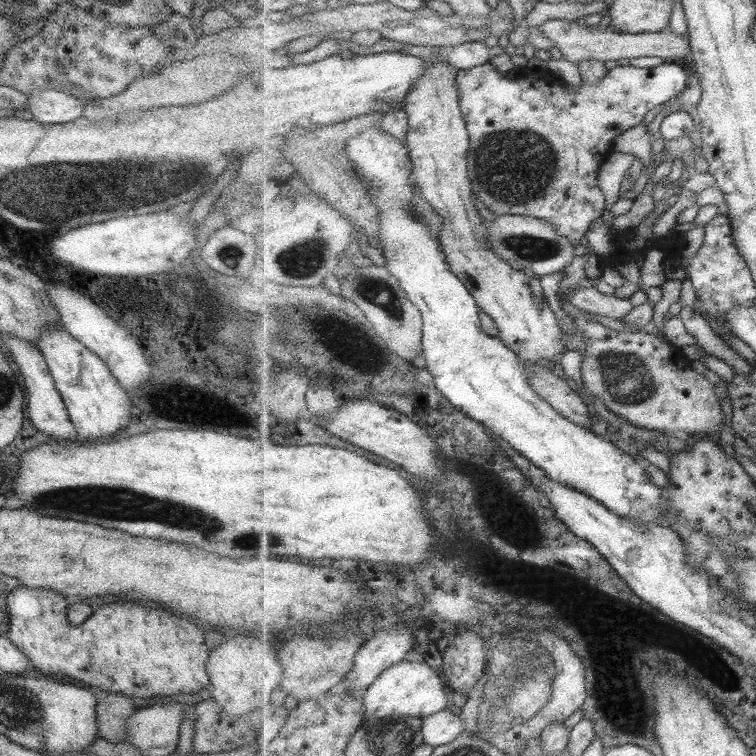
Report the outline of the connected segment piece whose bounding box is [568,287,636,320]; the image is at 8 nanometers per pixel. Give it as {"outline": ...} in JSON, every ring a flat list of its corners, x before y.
{"outline":[[582,287,568,294,568,299,580,310,620,320,636,308,629,298,603,294,597,287]]}

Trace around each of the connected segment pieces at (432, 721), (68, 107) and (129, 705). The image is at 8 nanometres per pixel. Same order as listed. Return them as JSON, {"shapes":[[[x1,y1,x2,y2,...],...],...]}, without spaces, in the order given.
{"shapes":[[[446,709,425,718,423,731,425,743,439,747,456,742,465,729,462,718,451,709]],[[40,90,29,96,27,108,38,124,64,124,82,117,84,102,64,90]],[[108,693,108,696,97,704,96,720,99,736,108,742,127,740,125,724,138,709,136,702,129,696,120,693]]]}

